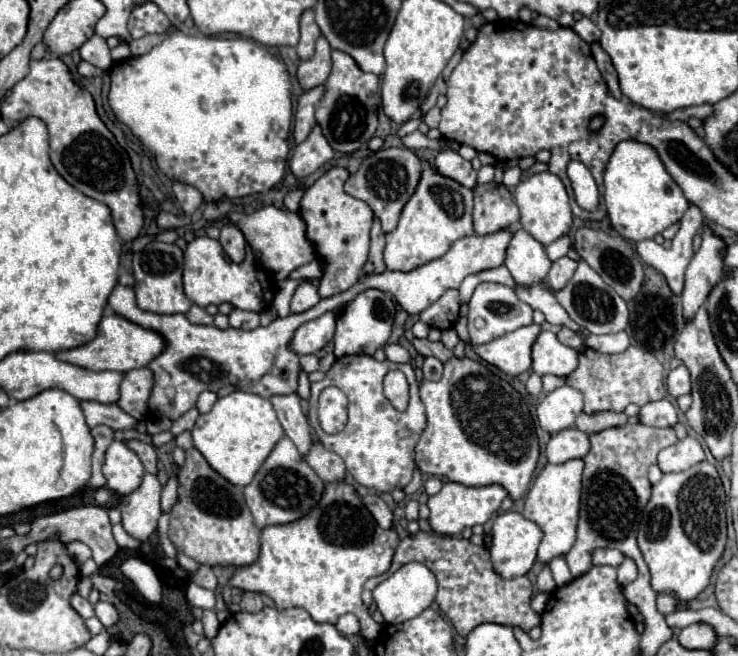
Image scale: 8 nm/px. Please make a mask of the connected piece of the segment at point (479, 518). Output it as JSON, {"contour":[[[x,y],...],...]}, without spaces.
{"contour":[[[446,482],[438,494],[428,498],[430,528],[442,536],[456,536],[464,528],[484,524],[500,508],[504,498],[506,498],[506,490],[498,484],[482,486],[482,488],[468,488],[468,486],[460,486],[456,482]]]}

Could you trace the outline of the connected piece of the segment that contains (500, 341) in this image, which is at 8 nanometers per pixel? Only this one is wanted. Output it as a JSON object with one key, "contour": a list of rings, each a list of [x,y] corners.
{"contour":[[[460,316],[454,330],[458,332],[460,340],[470,344],[470,348],[488,364],[500,368],[502,372],[510,376],[518,376],[526,372],[532,366],[532,344],[542,330],[538,324],[530,324],[524,328],[518,328],[506,336],[500,336],[488,344],[472,344],[468,340],[468,330],[466,330],[466,318]]]}

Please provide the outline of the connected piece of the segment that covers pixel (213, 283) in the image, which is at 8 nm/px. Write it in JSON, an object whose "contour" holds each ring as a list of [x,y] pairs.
{"contour":[[[204,236],[194,238],[184,252],[184,292],[190,298],[190,302],[202,308],[206,308],[208,304],[230,302],[240,310],[260,312],[274,298],[274,282],[270,274],[258,268],[250,250],[242,264],[234,264],[224,256],[224,250],[218,240]]]}

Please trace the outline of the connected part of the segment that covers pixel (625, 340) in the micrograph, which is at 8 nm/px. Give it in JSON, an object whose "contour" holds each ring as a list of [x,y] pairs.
{"contour":[[[618,332],[618,334],[606,334],[606,336],[594,336],[594,334],[578,334],[584,344],[592,350],[604,352],[604,354],[620,354],[630,346],[630,338],[626,332]]]}

